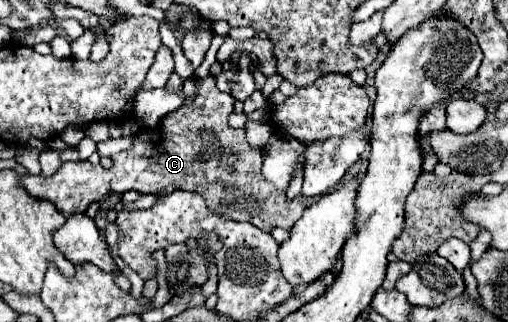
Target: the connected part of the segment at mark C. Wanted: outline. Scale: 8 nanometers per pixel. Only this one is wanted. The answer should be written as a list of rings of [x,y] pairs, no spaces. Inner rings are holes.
[[[214,76],[198,80],[198,96],[192,102],[186,102],[176,112],[166,114],[160,122],[160,130],[142,130],[134,146],[128,152],[114,154],[114,166],[110,170],[104,170],[102,166],[92,166],[86,162],[64,162],[62,168],[56,170],[56,174],[44,178],[44,176],[32,176],[24,174],[20,176],[22,188],[38,198],[52,202],[64,216],[86,212],[92,202],[106,200],[108,192],[128,192],[138,190],[142,194],[154,194],[154,196],[168,196],[174,190],[188,190],[198,192],[212,214],[232,218],[236,222],[250,222],[258,226],[260,230],[270,232],[274,226],[282,226],[290,230],[296,220],[302,216],[302,212],[318,198],[304,198],[296,196],[292,202],[286,202],[286,196],[276,192],[274,186],[270,186],[262,174],[262,154],[254,150],[246,138],[244,130],[228,126],[228,114],[232,112],[234,98],[230,94],[224,94],[216,88]],[[200,130],[214,130],[218,134],[218,144],[230,152],[236,152],[240,160],[232,166],[220,164],[220,160],[212,158],[208,164],[196,162],[196,154],[204,150],[204,142],[200,140]]]

